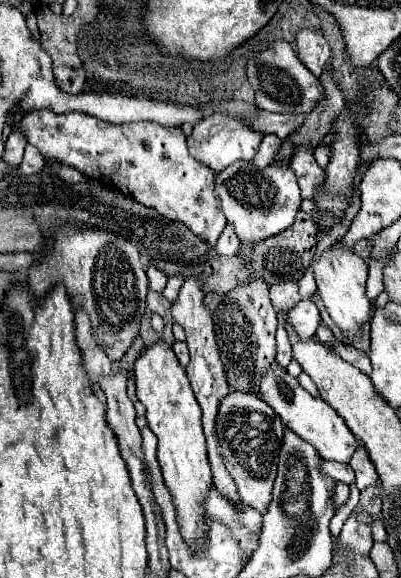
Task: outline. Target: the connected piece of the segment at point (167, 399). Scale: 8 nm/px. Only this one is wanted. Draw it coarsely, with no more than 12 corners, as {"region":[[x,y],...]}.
{"region":[[174,350],[134,362],[182,536],[204,538],[202,410]]}

